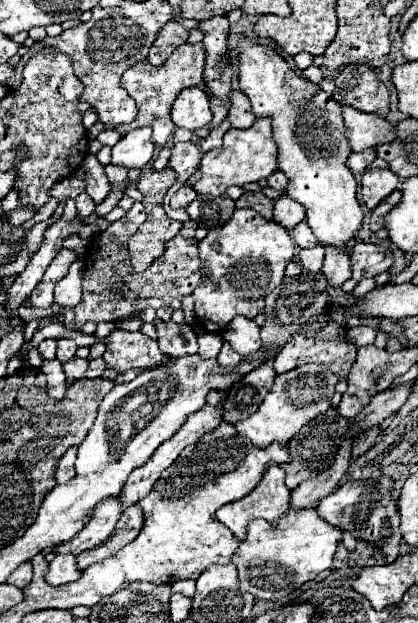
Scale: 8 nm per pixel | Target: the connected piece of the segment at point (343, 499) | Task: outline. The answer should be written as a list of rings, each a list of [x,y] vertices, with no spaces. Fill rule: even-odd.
[[[381,478],[377,482],[347,482],[333,490],[327,498],[321,500],[321,504],[315,508],[317,514],[327,520],[333,526],[341,526],[343,530],[357,530],[357,538],[369,540],[369,542],[381,542],[387,538],[387,550],[383,550],[387,562],[395,562],[399,556],[399,544],[401,544],[401,532],[399,532],[399,514],[397,514],[397,494],[399,484],[395,484],[391,478]]]

